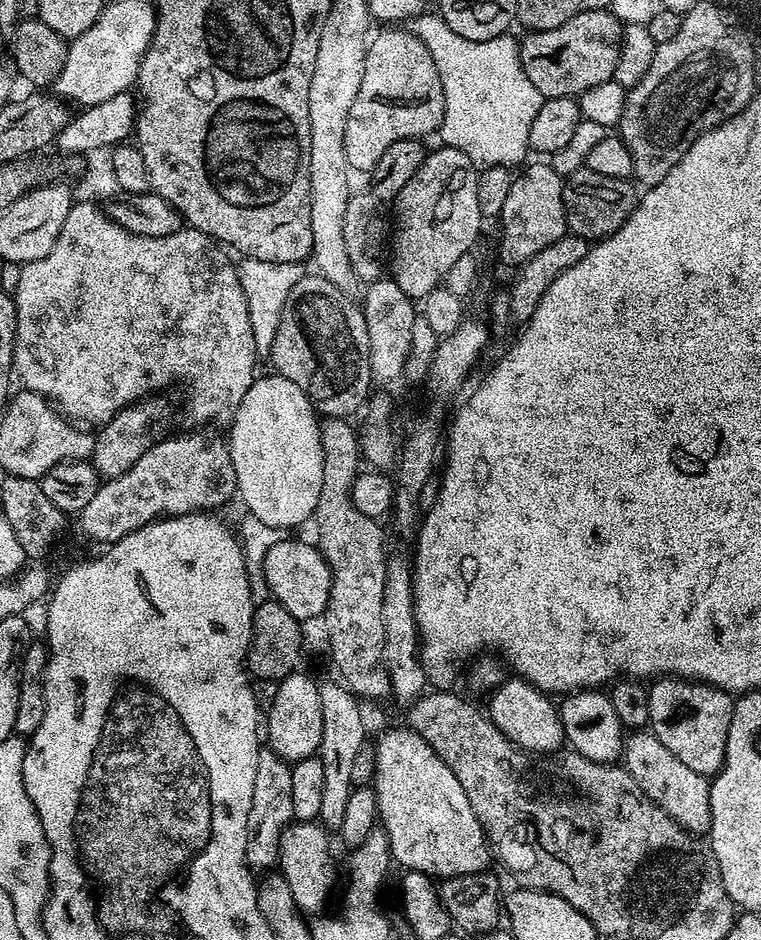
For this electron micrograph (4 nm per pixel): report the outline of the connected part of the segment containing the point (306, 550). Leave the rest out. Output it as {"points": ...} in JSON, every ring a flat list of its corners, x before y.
{"points":[[280,540,263,549,262,580,270,591,271,599,278,601,294,618,301,622,319,621,328,609,332,575,326,558,320,553,315,543,307,544,304,540]]}

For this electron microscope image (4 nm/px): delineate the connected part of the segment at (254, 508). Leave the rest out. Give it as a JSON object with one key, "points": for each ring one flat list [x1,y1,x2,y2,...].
{"points":[[275,374,263,376,252,381,228,428,237,495,265,529,292,528,315,515,321,494,320,420,300,386]]}

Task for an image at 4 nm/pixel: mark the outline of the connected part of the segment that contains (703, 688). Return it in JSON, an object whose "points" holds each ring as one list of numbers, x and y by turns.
{"points":[[668,674,651,681,648,701,650,702,648,723,658,742,668,747,684,765,690,766,694,774,702,774,709,778,715,776,724,765,734,707,733,693,723,692,713,684,702,684]]}

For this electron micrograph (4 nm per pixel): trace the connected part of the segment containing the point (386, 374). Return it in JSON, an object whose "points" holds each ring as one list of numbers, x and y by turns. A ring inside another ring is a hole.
{"points":[[390,278,373,280,363,289,362,311,366,318,366,334,370,338,370,370,377,385,400,380,404,374,407,356,410,354,410,338,418,313,412,297,402,294,402,289]]}

